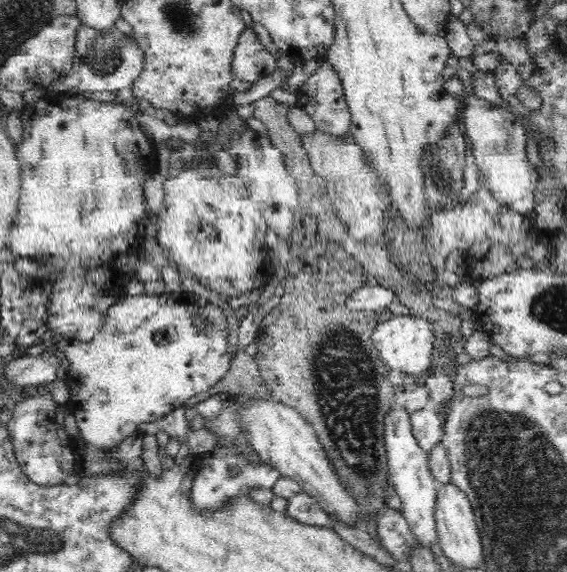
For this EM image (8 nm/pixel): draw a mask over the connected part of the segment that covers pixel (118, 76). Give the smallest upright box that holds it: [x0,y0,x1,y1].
[65,23,145,93]

